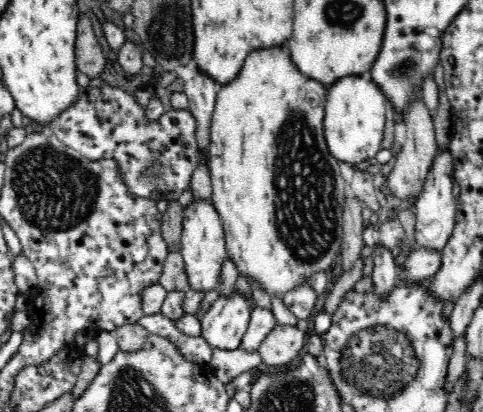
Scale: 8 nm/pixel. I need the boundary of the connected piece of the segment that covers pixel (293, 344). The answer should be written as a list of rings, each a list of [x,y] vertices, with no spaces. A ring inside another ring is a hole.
[[[278,323],[259,345],[263,363],[274,367],[291,364],[303,353],[307,335],[295,325]]]

